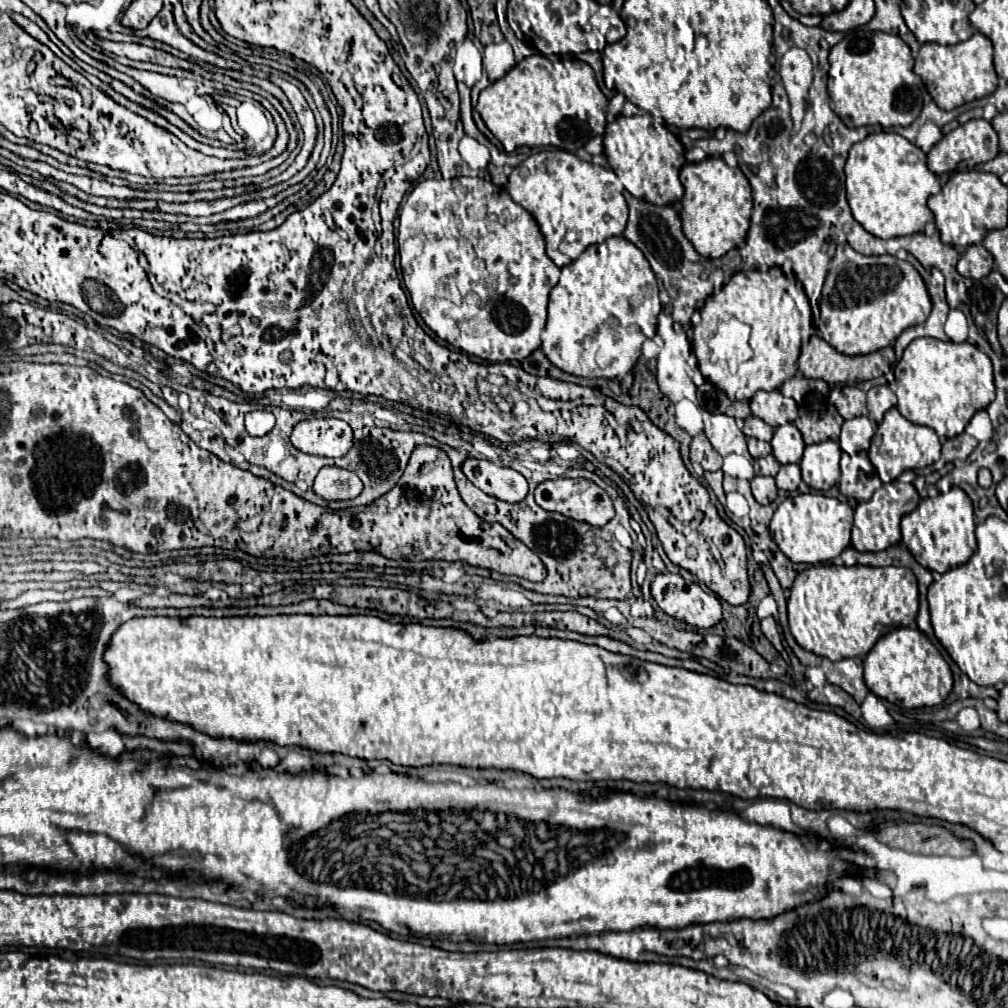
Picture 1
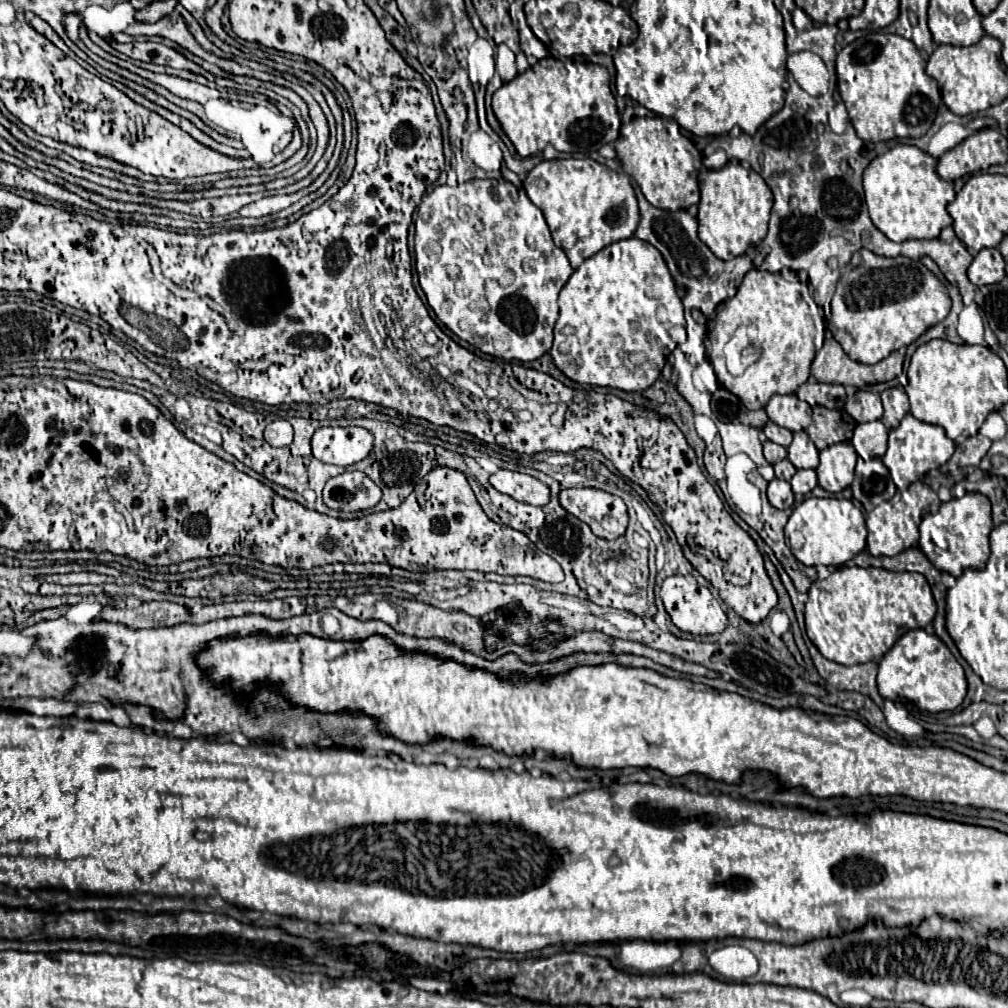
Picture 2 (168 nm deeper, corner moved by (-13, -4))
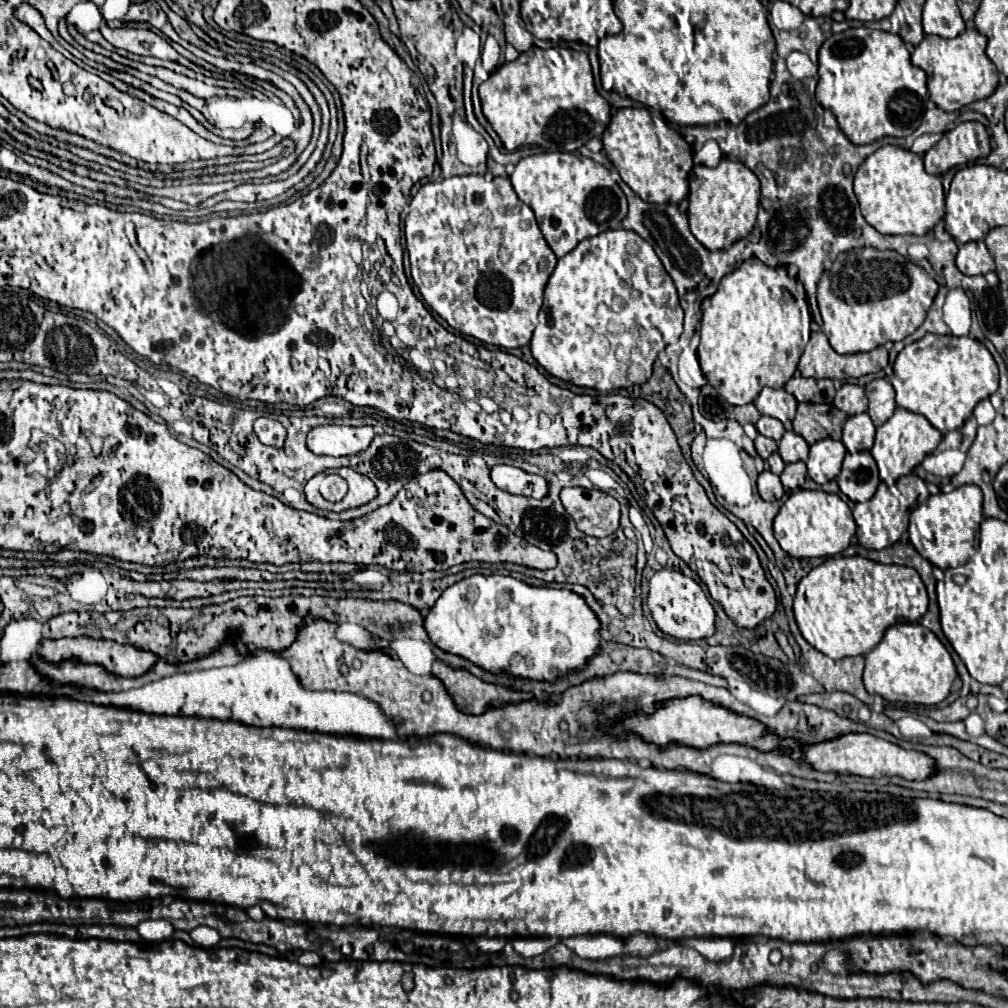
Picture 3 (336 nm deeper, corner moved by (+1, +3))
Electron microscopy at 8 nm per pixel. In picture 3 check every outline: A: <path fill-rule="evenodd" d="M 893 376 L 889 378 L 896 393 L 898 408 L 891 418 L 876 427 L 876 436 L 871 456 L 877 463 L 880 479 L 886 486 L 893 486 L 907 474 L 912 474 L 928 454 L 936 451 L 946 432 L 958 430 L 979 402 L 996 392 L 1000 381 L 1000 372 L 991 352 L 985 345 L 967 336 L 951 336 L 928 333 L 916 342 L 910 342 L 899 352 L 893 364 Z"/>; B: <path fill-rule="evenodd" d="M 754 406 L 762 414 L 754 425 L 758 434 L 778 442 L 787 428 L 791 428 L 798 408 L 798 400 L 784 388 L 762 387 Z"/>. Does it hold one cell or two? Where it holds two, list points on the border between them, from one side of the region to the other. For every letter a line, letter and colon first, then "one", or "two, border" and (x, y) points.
A: two, border (898, 407), (904, 407), (910, 411), (920, 413), (943, 434)
B: two, border (762, 415), (774, 417), (787, 427)

